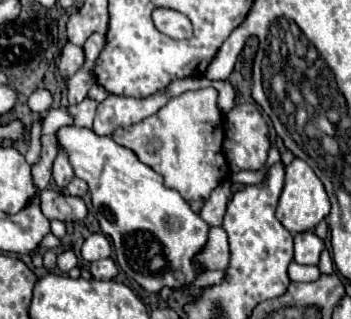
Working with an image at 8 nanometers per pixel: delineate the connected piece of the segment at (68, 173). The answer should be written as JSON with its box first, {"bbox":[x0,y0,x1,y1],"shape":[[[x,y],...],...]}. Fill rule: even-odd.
{"bbox":[53,152,75,190],"shape":[[[59,152],[59,154],[57,154],[57,160],[55,160],[55,164],[53,164],[53,180],[55,180],[57,188],[63,190],[63,188],[71,182],[73,176],[75,176],[75,174],[73,174],[73,170],[71,170],[71,164],[69,164],[69,160],[67,160],[67,154]]]}

